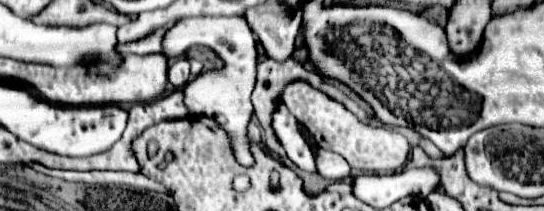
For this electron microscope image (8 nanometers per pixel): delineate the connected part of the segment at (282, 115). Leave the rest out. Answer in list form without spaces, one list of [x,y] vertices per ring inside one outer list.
[[[280,104],[274,112],[272,118],[272,128],[280,140],[280,144],[284,146],[288,158],[306,172],[316,172],[316,164],[314,164],[314,152],[310,148],[310,144],[304,140],[300,126],[296,122],[294,116],[290,116],[288,108],[284,108],[284,104]]]

